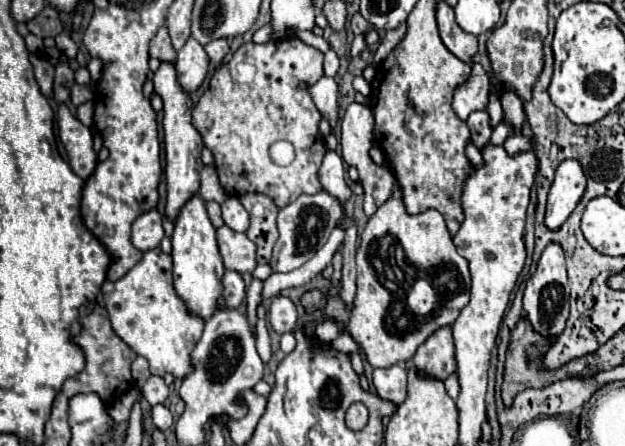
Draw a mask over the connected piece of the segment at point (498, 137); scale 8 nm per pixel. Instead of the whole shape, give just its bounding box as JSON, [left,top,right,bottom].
[490,119,514,145]

